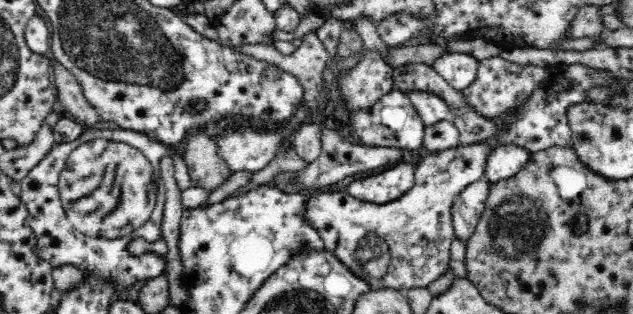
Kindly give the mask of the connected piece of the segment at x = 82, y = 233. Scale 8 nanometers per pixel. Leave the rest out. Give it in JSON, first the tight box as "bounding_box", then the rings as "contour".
{"bounding_box":[19,129,172,295],"contour":[[[90,129],[71,142],[53,144],[45,158],[19,180],[19,196],[28,208],[28,224],[36,236],[37,254],[52,267],[74,264],[82,273],[116,280],[120,295],[124,295],[137,280],[163,275],[166,271],[165,257],[153,251],[140,257],[133,256],[127,251],[127,245],[134,238],[143,238],[151,244],[162,238],[166,188],[160,185],[157,177],[159,160],[172,151],[171,147],[142,132],[123,129]]]}

